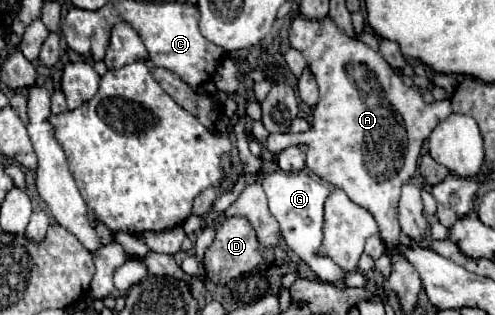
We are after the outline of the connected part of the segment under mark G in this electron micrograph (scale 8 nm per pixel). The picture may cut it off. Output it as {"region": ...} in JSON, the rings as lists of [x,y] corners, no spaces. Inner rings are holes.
{"region":[[[307,168],[291,173],[291,175],[285,175],[281,171],[261,173],[259,181],[261,181],[261,185],[267,193],[269,209],[271,209],[273,217],[277,219],[277,223],[281,227],[281,235],[285,239],[285,245],[291,251],[295,251],[313,269],[313,273],[321,281],[341,287],[341,281],[345,277],[343,269],[337,267],[331,259],[319,255],[319,247],[321,247],[321,241],[323,241],[323,203],[335,187],[323,181],[323,179],[319,179]]]}

